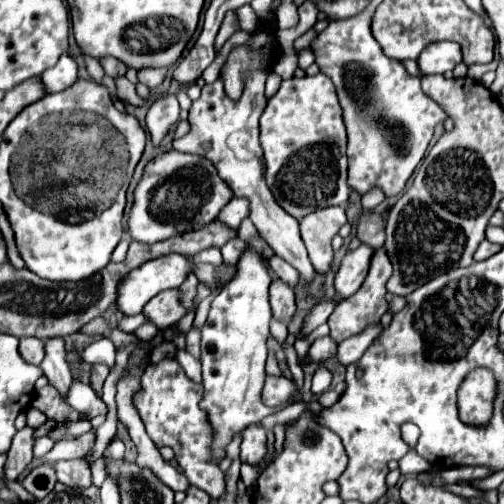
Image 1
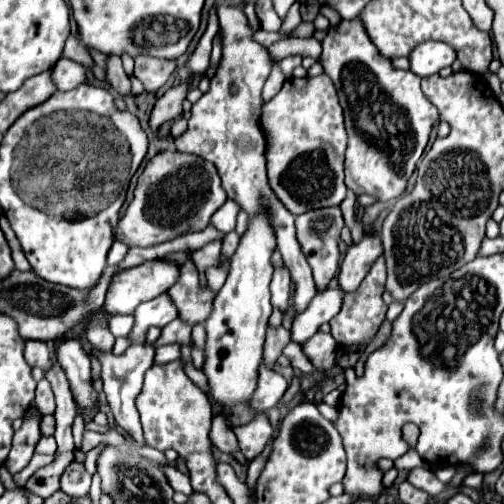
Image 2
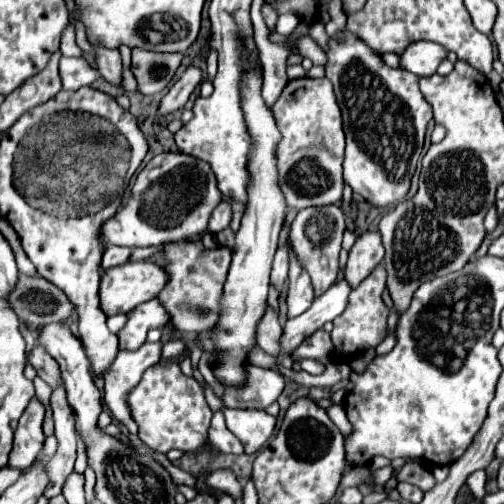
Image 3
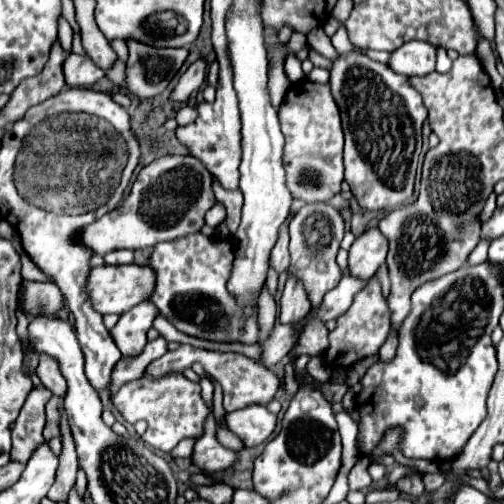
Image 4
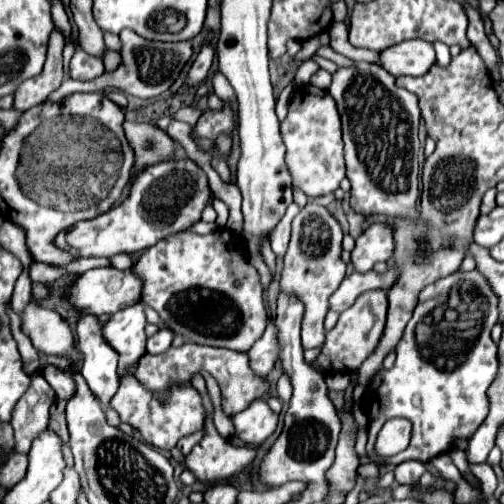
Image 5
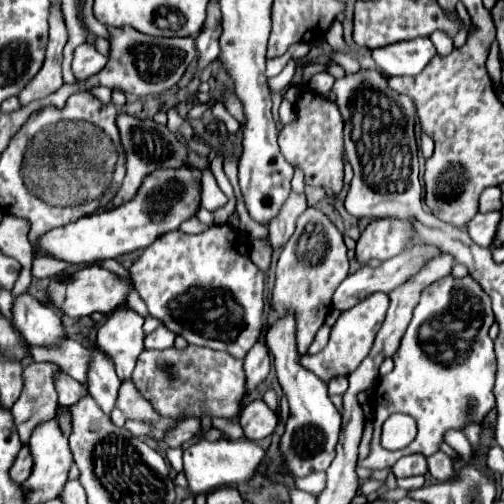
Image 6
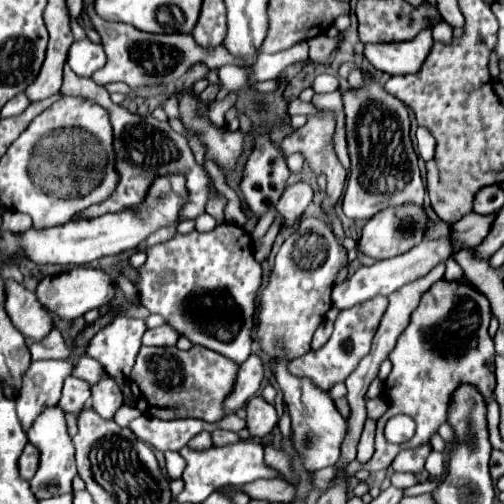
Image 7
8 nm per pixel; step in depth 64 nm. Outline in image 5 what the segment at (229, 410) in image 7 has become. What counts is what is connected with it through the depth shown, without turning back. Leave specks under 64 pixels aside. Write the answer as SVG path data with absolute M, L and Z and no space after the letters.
M272 322L268 324L266 332L262 334L262 338L246 352L250 358L250 368L254 370L256 376L266 378L268 372L274 368L278 356L278 344L276 344L276 328L272 328Z

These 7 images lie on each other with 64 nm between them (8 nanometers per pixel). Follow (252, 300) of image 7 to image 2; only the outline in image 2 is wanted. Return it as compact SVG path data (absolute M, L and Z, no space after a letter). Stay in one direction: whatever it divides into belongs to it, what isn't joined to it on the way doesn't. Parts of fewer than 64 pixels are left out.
M188 258L180 264L180 278L172 288L168 288L168 296L178 308L178 318L188 326L196 326L210 318L216 292L200 282L200 272L192 258Z

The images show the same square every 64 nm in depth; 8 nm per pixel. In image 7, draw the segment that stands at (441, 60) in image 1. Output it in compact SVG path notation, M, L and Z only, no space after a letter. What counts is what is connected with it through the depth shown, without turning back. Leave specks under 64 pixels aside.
M428 26L414 40L406 40L400 44L384 44L384 42L366 44L364 56L376 70L386 72L390 76L412 74L420 70L428 52L432 50L432 44L434 44L432 28Z

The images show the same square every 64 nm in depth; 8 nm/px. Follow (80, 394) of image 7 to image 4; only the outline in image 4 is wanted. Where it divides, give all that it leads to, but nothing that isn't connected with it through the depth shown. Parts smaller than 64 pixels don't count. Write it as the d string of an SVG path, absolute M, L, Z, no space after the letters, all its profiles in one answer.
M40 354L40 364L36 368L36 374L42 380L42 384L48 390L52 390L54 396L64 396L66 394L68 384L66 384L66 378L62 376L62 372L60 372L60 368L58 368L54 358Z

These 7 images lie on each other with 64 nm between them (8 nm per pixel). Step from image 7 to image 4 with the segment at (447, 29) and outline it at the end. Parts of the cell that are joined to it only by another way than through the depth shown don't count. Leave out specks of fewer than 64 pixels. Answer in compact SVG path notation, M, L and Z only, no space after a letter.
M438 47L437 49L437 61L436 71L440 73L446 73L452 67L452 60L447 55L446 49Z

